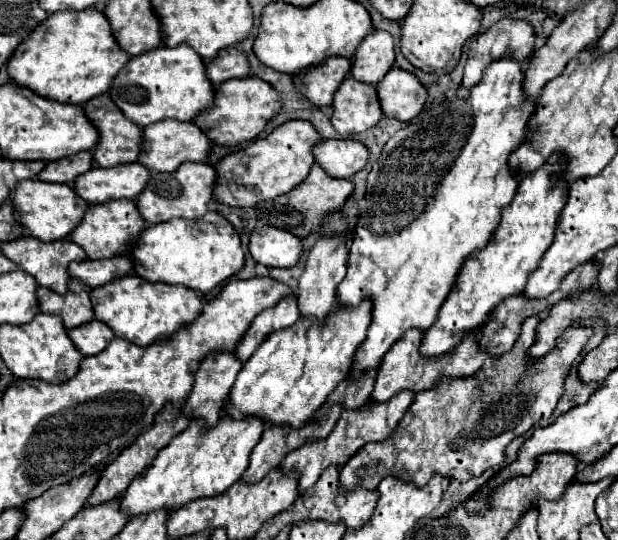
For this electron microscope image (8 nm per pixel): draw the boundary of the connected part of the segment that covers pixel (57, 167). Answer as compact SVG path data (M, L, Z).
M89 149L89 151L81 151L77 155L47 163L45 169L39 173L39 179L41 181L55 181L55 183L73 185L77 175L83 175L91 167L93 167L93 163L91 163L91 149Z

